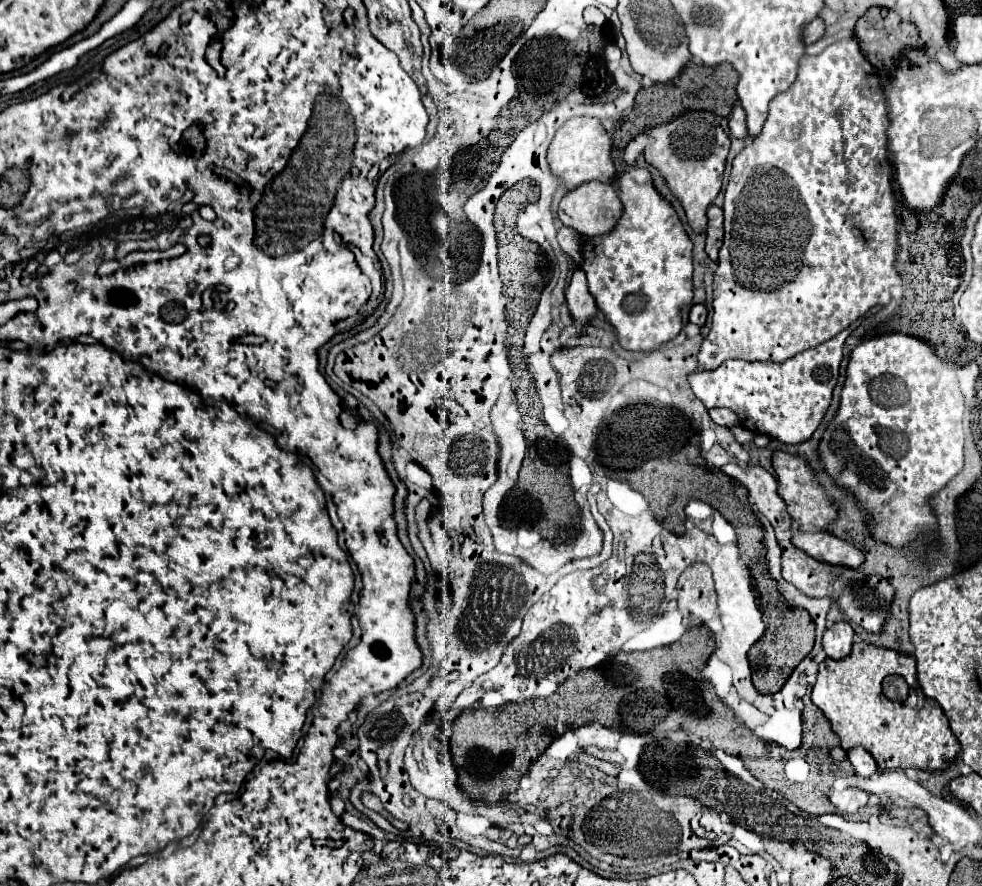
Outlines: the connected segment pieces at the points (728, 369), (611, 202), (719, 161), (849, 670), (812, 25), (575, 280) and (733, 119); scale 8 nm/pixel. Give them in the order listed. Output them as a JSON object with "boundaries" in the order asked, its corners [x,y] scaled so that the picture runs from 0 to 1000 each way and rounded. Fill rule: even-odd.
{"boundaries":[[[[898,345],[889,347],[851,380],[843,383],[841,387],[833,392],[821,394],[798,410],[743,405],[743,407],[737,407],[727,419],[711,416],[703,421],[701,430],[709,448],[719,457],[719,462],[725,462],[725,459],[745,462],[752,468],[754,480],[764,484],[766,489],[778,489],[800,502],[823,498],[833,484],[835,475],[839,473],[847,455],[847,441],[853,430],[859,385],[881,359],[890,356],[897,348]]],[[[601,204],[601,207],[591,209],[589,213],[576,218],[576,222],[570,227],[568,245],[574,254],[587,258],[595,267],[617,265],[627,256],[627,252],[633,245],[633,227],[623,209],[611,207],[611,204]]],[[[721,125],[697,128],[695,132],[670,141],[662,148],[662,161],[656,170],[660,186],[668,188],[682,216],[690,222],[699,238],[701,254],[709,263],[719,263],[719,236],[735,213],[735,195],[741,175],[743,157],[731,141],[731,132]]],[[[870,726],[868,737],[864,742],[853,744],[853,746],[841,744],[835,748],[833,766],[831,766],[831,773],[827,778],[827,791],[831,798],[837,800],[841,812],[845,812],[847,825],[855,832],[855,843],[862,848],[862,845],[868,845],[870,841],[878,841],[882,848],[886,848],[886,852],[890,854],[890,859],[896,868],[904,868],[904,870],[908,870],[908,868],[959,870],[959,868],[965,868],[965,861],[971,859],[976,848],[978,848],[978,839],[971,832],[971,827],[967,825],[963,807],[959,805],[955,793],[945,789],[939,782],[939,778],[935,775],[933,744],[929,739],[912,737],[908,733],[892,730],[886,726]],[[902,762],[919,762],[925,769],[927,784],[925,784],[923,793],[921,791],[906,791],[898,782],[898,766]]],[[[831,19],[829,24],[825,24],[825,26],[819,28],[819,33],[817,33],[817,46],[819,46],[821,51],[833,46],[837,40],[839,40],[839,24],[837,24],[835,19]]],[[[587,304],[582,308],[580,322],[576,326],[576,340],[582,353],[582,360],[591,367],[601,365],[601,360],[607,356],[607,344],[605,344],[605,337],[601,335],[597,310],[593,304]]],[[[749,119],[743,128],[743,137],[741,137],[741,143],[743,143],[743,150],[749,155],[749,157],[760,157],[762,150],[760,150],[760,130],[758,130],[758,123],[754,119]]]]}

